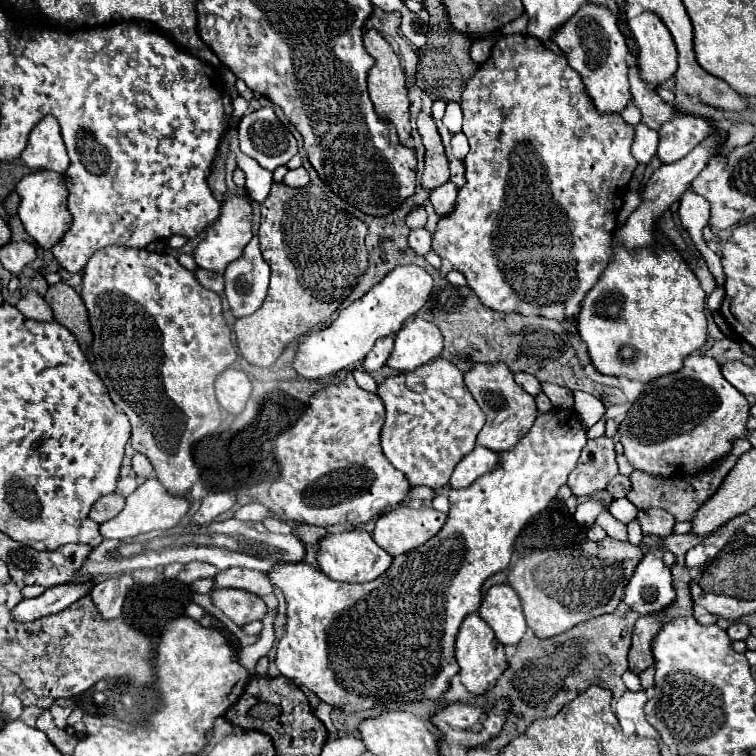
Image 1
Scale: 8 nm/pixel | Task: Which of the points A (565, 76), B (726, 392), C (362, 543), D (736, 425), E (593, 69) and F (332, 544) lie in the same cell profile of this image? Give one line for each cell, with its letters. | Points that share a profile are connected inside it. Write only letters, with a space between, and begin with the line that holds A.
A
B D
C F
E

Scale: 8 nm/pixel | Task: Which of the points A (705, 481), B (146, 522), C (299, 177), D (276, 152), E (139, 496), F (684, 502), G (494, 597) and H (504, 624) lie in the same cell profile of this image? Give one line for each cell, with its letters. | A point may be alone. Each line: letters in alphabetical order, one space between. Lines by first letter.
A F
B E
C
D
G H

